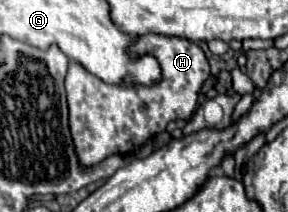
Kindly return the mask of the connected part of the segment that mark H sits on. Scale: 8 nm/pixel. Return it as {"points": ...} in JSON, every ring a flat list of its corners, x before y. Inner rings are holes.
{"points":[[143,34,129,46,133,58,153,54,161,66,161,82,153,86,141,84,105,84,79,62,71,62,65,76,69,130,81,166,93,168,111,154,135,154,147,140,167,128,171,120,189,120,199,98,203,82,211,68,199,44,185,38,165,38,163,34]]}

